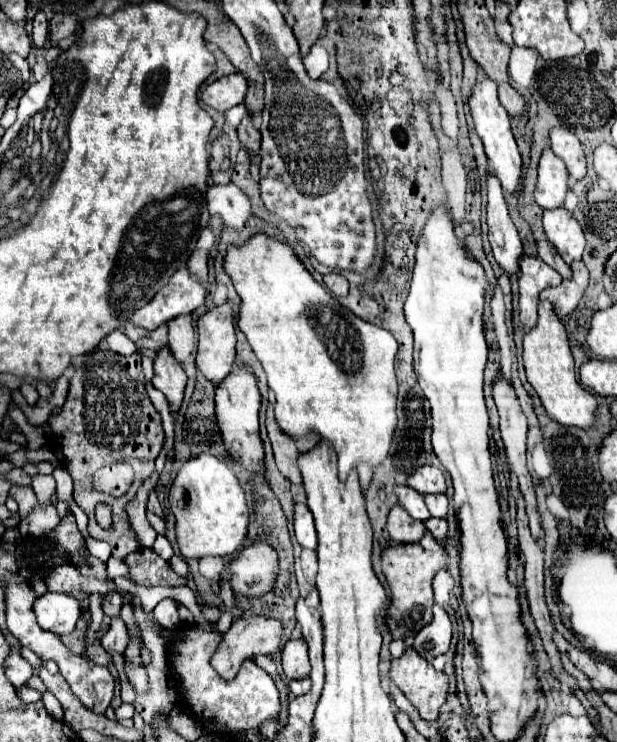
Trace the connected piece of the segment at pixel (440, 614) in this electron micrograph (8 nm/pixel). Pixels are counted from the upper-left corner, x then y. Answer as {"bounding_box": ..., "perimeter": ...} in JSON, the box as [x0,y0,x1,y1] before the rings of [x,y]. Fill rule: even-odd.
{"bounding_box":[414,604,452,662],"perimeter":[[[434,604],[434,618],[428,626],[424,626],[416,638],[414,638],[414,650],[432,662],[436,656],[446,654],[450,646],[450,636],[452,636],[452,624],[446,614],[446,610],[438,604]]]}

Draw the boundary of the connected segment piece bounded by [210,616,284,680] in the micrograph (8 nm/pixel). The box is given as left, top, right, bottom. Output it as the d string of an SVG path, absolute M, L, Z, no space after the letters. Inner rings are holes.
M246 616L246 618L238 618L232 622L230 630L226 634L222 634L222 640L218 644L218 650L214 652L214 656L210 658L212 668L224 678L224 680L232 680L242 662L246 662L246 658L256 658L258 654L274 654L280 646L280 638L282 638L282 624L274 618L264 618L264 616Z

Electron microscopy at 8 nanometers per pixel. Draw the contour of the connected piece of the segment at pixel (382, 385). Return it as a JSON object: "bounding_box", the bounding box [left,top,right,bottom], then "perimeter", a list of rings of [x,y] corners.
{"bounding_box":[224,234,398,480],"perimeter":[[[254,234],[250,236],[244,244],[236,246],[228,246],[226,248],[226,258],[224,258],[224,272],[232,278],[232,284],[240,296],[240,312],[238,312],[238,328],[244,332],[244,336],[248,338],[256,358],[260,360],[266,376],[268,376],[268,386],[274,390],[276,394],[276,422],[278,426],[290,434],[290,436],[306,436],[308,432],[316,432],[320,434],[322,438],[330,440],[336,454],[338,454],[338,472],[340,472],[340,478],[346,480],[348,472],[352,468],[356,468],[356,464],[360,462],[368,462],[372,464],[374,468],[378,464],[384,462],[388,450],[390,450],[390,444],[392,444],[392,438],[394,438],[394,428],[396,428],[396,392],[398,392],[398,386],[396,386],[396,374],[394,374],[394,358],[396,358],[396,350],[398,350],[398,344],[394,340],[394,336],[376,326],[376,324],[370,324],[370,322],[364,322],[362,318],[358,318],[356,314],[352,314],[348,308],[344,308],[324,286],[320,286],[312,274],[304,268],[304,264],[300,262],[300,258],[296,256],[296,252],[292,250],[290,244],[286,242],[278,242],[274,238],[268,238],[266,234]]]}

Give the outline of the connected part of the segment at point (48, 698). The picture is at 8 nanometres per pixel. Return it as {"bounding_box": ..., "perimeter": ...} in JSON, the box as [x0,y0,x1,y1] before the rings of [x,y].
{"bounding_box":[42,692,64,720],"perimeter":[[[46,692],[44,696],[42,696],[42,702],[44,702],[44,706],[46,706],[46,710],[52,714],[52,718],[58,718],[58,720],[64,720],[64,710],[62,710],[62,706],[60,706],[60,702],[52,696],[52,692]]]}

